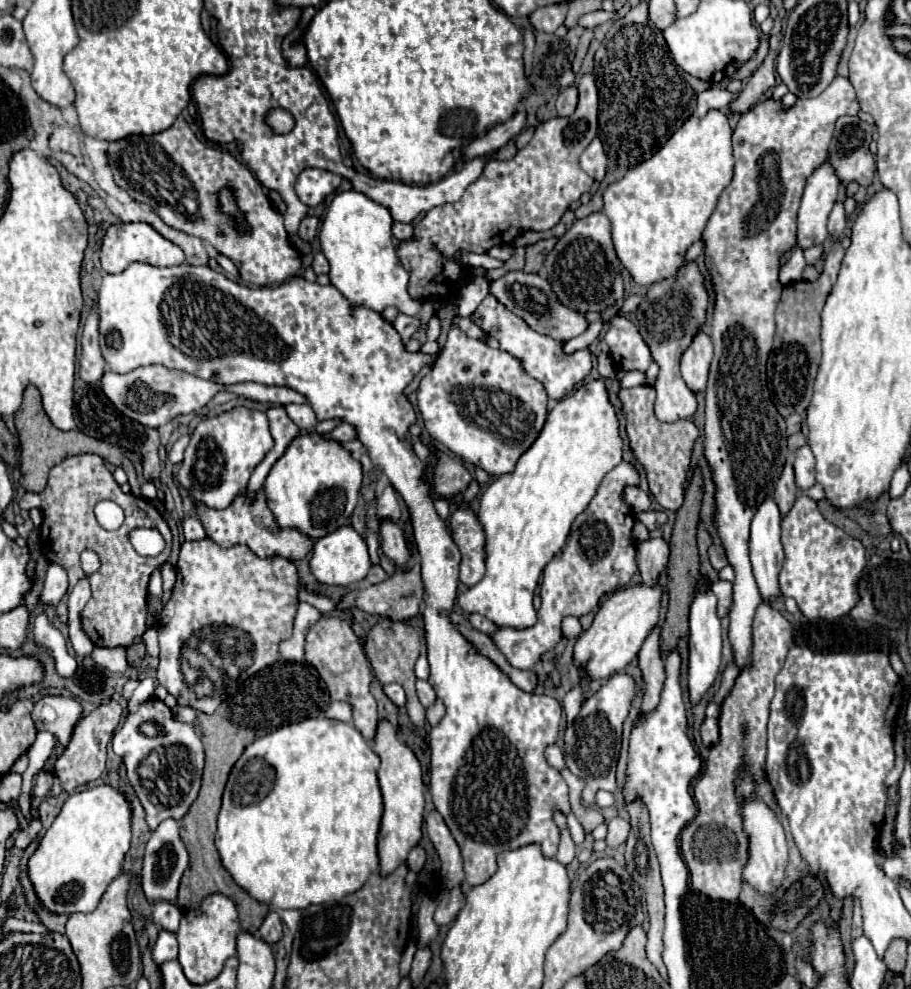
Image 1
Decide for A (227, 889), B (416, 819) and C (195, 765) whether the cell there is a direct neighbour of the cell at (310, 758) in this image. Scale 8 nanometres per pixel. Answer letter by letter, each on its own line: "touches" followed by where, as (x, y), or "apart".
A: touches (221, 806)
B: touches (382, 806)
C: apart

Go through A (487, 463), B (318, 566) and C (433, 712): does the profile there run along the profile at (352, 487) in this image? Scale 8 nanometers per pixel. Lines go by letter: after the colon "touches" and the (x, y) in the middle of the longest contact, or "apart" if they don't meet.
A: apart
B: touches (332, 531)
C: apart

